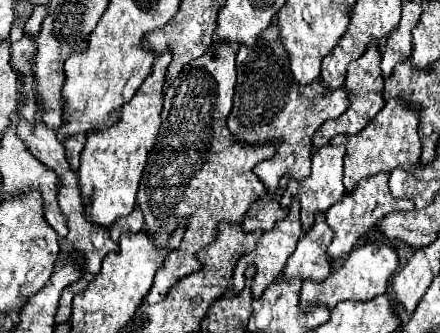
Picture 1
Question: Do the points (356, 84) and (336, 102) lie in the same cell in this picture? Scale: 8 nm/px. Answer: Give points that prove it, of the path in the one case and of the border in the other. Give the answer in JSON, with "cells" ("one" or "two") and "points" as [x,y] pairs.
{"cells":"two","points":[[313,151],[312,140],[315,133],[327,121],[342,117],[342,114],[345,113],[349,106],[349,98],[346,96],[346,89],[343,87]]}

